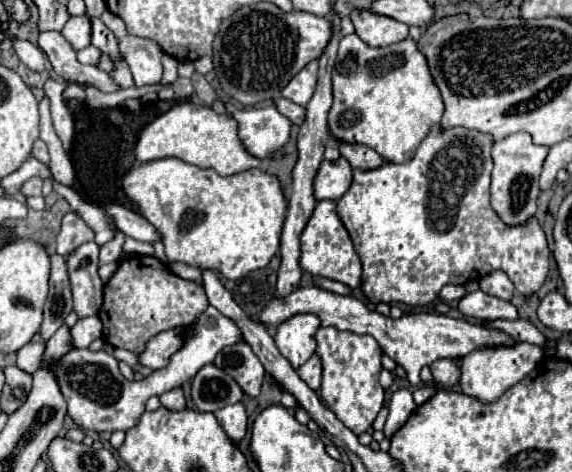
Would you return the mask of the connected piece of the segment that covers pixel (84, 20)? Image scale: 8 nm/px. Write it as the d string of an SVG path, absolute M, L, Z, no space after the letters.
M70 16L60 32L76 50L86 48L90 44L90 20L88 16Z

